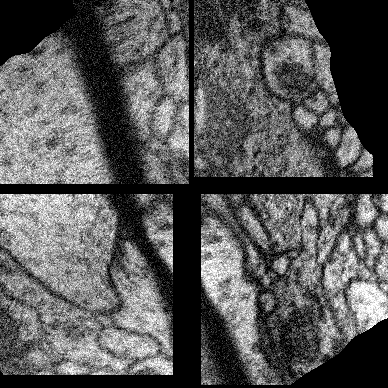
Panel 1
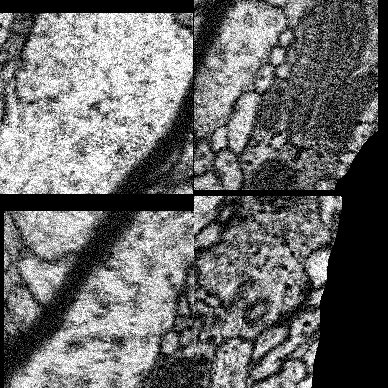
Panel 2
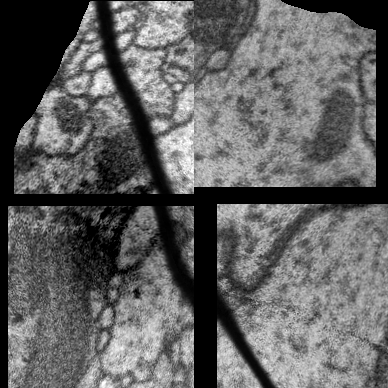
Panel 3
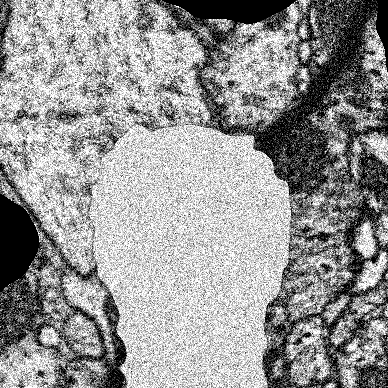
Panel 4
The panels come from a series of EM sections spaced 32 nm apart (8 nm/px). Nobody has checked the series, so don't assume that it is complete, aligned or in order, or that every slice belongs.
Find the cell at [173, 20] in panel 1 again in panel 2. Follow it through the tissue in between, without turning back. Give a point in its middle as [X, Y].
[263, 82]

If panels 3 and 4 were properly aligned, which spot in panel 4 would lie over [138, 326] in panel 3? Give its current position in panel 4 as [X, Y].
[270, 48]

